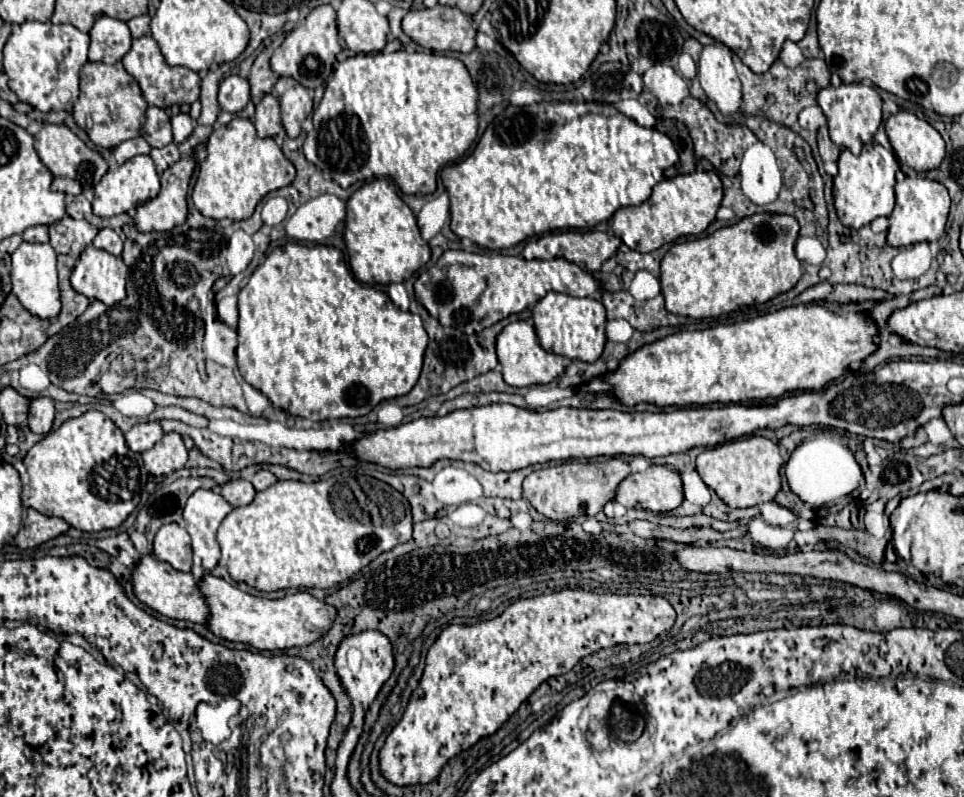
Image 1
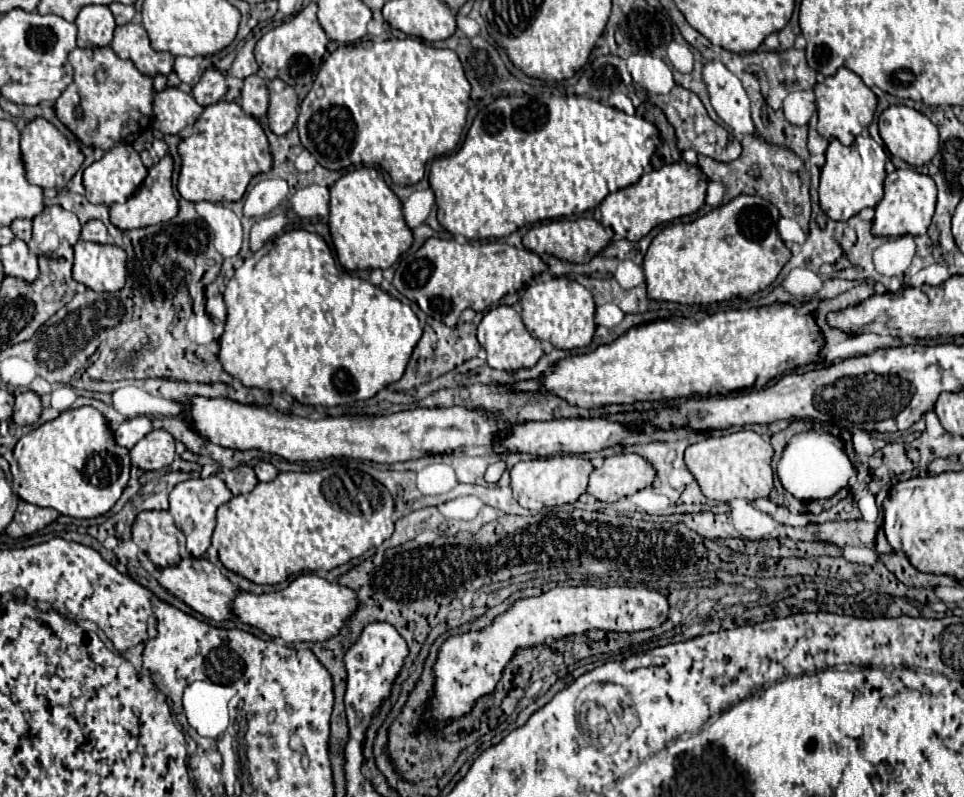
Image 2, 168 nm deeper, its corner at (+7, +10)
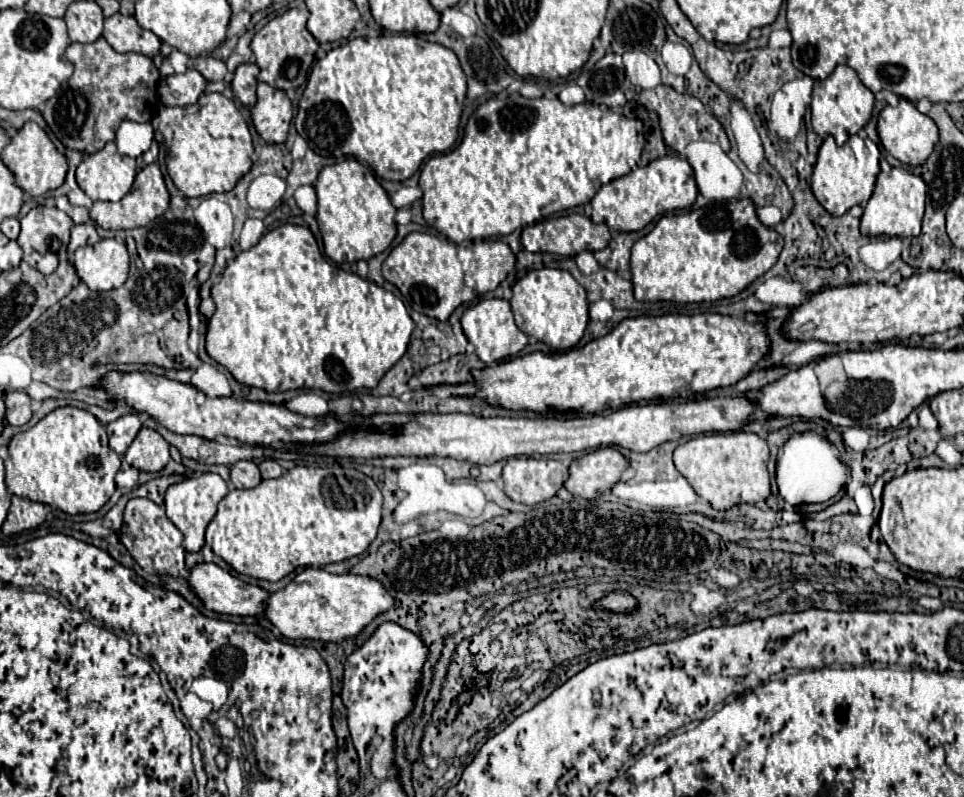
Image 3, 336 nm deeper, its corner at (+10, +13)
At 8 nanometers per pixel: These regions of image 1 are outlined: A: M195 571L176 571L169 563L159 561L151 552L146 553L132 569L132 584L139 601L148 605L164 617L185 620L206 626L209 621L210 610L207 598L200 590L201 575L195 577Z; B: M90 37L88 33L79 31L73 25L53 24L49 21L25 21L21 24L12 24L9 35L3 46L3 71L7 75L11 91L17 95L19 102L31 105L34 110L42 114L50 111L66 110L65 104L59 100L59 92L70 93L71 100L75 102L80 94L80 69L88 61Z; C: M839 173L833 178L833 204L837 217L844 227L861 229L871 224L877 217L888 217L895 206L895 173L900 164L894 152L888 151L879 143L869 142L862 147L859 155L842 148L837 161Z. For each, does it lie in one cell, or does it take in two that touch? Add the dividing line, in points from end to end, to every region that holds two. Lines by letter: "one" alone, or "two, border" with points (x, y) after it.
A: one
B: one
C: one

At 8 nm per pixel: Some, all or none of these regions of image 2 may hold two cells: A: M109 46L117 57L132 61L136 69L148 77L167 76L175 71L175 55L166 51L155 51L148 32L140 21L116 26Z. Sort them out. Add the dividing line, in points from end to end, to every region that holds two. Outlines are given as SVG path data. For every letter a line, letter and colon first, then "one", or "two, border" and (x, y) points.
A: one

